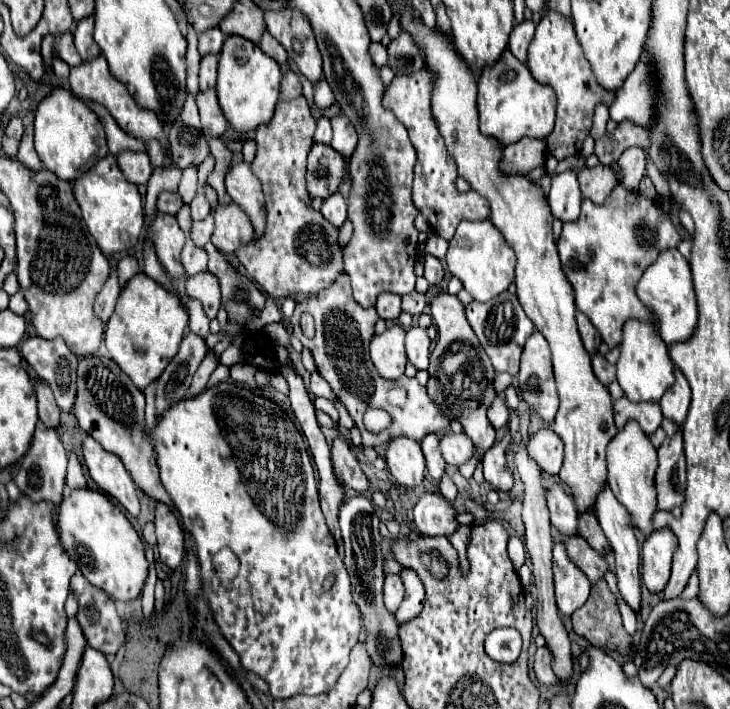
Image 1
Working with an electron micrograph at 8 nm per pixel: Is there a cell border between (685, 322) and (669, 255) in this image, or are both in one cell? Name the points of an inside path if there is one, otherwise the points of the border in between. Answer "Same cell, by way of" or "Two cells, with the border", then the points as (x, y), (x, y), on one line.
Same cell, by way of (688, 314), (665, 277)

